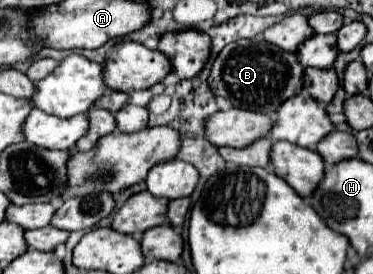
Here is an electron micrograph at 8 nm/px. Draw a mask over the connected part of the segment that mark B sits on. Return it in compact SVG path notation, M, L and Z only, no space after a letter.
M262 37L240 39L236 43L226 45L218 53L218 57L212 63L208 83L214 95L228 99L238 109L250 109L250 111L274 115L286 99L302 91L304 67L298 63L296 53L282 51L272 43L266 43Z

